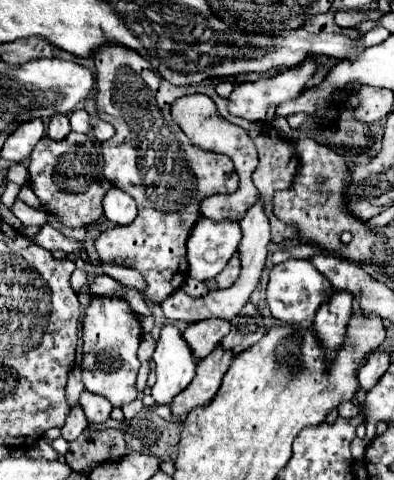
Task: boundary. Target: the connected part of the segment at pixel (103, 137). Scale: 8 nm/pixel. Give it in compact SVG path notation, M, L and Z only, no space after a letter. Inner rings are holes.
M97 121L97 123L93 125L93 137L95 137L99 143L109 141L113 135L115 135L113 125L109 125L109 123L105 123L105 121Z

